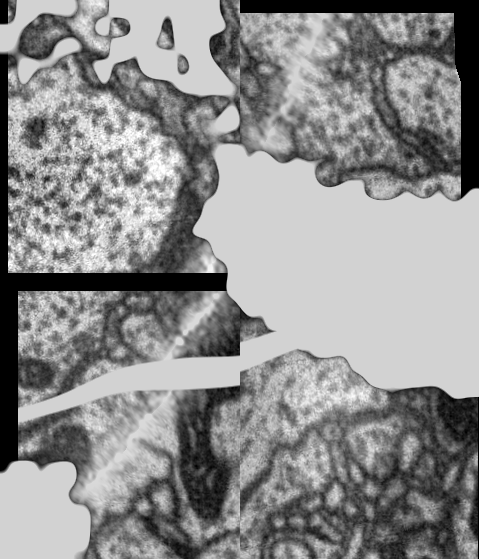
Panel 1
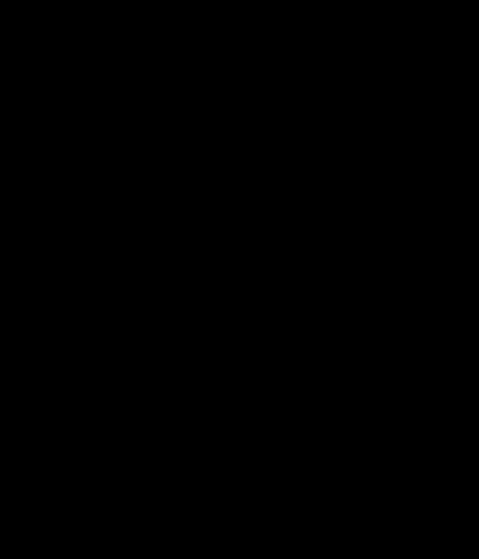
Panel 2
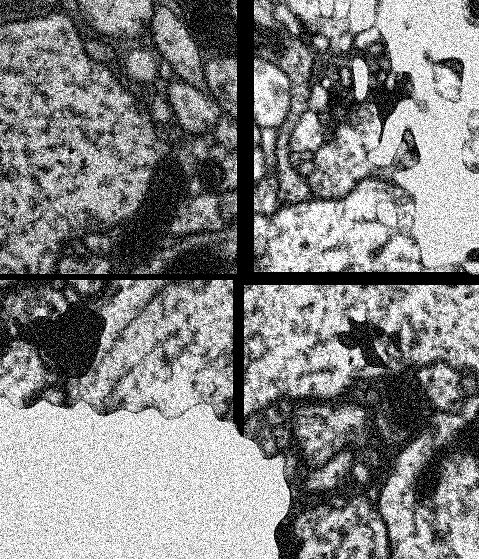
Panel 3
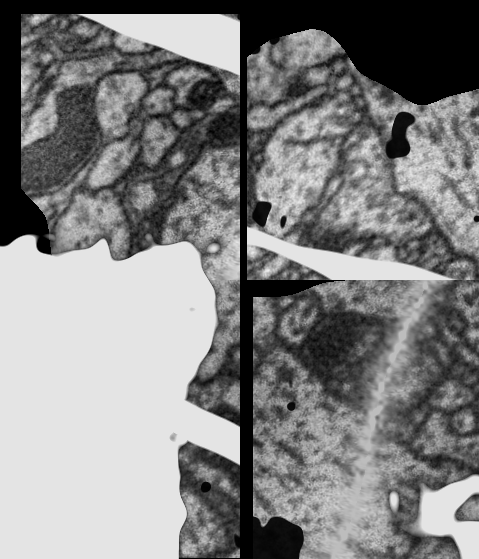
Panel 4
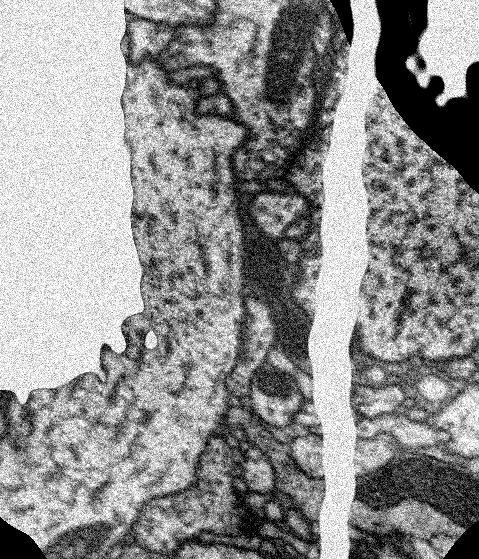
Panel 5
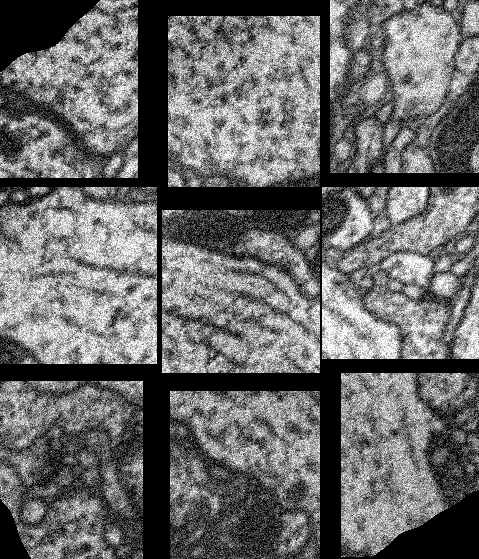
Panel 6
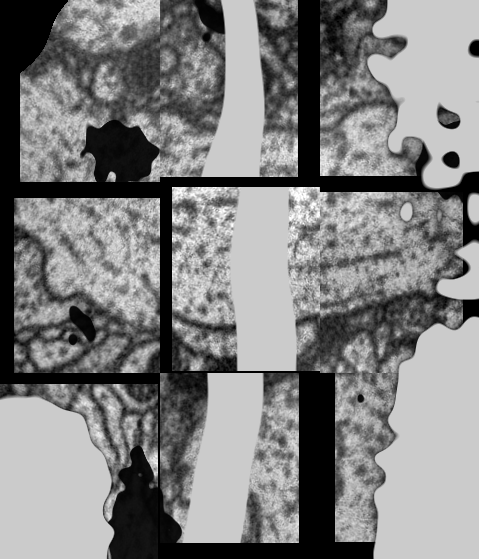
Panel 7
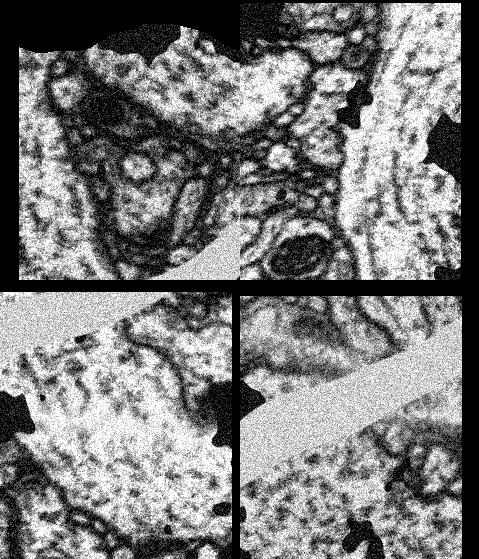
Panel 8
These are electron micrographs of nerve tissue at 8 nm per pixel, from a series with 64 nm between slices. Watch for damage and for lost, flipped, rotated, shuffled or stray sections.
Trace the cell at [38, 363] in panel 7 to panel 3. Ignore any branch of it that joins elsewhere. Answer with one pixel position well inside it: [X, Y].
[308, 137]

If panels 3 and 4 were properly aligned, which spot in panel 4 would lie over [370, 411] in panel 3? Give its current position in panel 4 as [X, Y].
[355, 366]

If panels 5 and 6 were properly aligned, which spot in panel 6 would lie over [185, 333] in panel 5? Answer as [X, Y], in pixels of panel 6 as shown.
[252, 329]

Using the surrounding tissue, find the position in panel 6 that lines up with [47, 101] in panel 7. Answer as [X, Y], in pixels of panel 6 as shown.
[367, 511]

